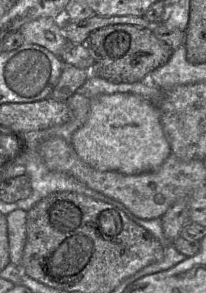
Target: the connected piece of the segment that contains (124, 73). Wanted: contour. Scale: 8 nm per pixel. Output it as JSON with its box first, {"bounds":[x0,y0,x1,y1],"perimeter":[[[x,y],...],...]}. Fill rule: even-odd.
{"bounds":[82,25,173,83],"perimeter":[[[108,25],[90,33],[82,44],[91,55],[91,65],[86,68],[87,79],[98,77],[114,83],[136,83],[146,80],[147,76],[164,65],[171,57],[173,49],[158,39],[151,28],[133,25]]]}

